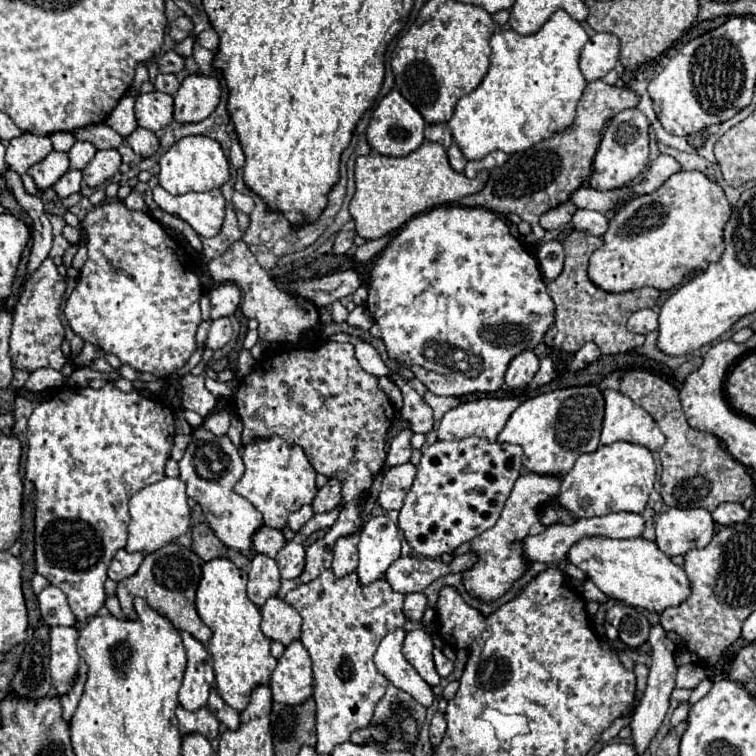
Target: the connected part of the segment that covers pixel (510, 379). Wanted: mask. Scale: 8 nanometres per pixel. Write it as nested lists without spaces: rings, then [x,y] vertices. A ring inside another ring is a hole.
[[[532,351],[516,355],[506,371],[506,385],[512,389],[524,389],[538,371],[538,357]]]

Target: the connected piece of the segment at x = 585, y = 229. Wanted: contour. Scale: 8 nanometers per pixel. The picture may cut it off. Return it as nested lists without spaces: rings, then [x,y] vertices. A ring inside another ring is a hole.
[[[576,209],[572,213],[570,223],[576,231],[586,233],[586,235],[596,235],[596,237],[600,237],[608,229],[608,217],[598,211],[588,211],[588,209]]]

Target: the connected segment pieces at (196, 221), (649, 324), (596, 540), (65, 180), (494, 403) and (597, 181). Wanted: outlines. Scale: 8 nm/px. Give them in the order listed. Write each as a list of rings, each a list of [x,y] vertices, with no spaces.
[[[156,187],[154,201],[162,211],[186,221],[202,237],[214,237],[220,233],[226,205],[220,189],[206,193],[172,195],[166,189]]]
[[[640,309],[640,311],[632,313],[628,319],[628,329],[632,333],[646,335],[650,331],[656,331],[656,327],[658,327],[658,313],[652,309]]]
[[[602,535],[582,537],[568,551],[568,561],[582,569],[590,581],[608,597],[626,605],[662,613],[668,605],[680,605],[690,593],[688,577],[648,539],[610,539]]]
[[[68,171],[54,185],[54,191],[58,193],[58,197],[68,197],[72,193],[80,193],[80,183],[82,183],[82,171]]]
[[[478,399],[460,403],[458,407],[450,409],[438,427],[440,441],[464,439],[464,437],[484,437],[490,443],[496,441],[498,433],[506,425],[510,413],[524,401],[520,399]]]
[[[624,109],[622,113],[618,113],[616,117],[610,119],[600,147],[594,155],[594,163],[592,163],[592,173],[590,173],[590,187],[598,189],[598,191],[608,191],[608,189],[618,189],[624,187],[628,183],[632,183],[634,179],[638,179],[638,175],[646,169],[648,165],[648,117],[640,111],[640,109]]]

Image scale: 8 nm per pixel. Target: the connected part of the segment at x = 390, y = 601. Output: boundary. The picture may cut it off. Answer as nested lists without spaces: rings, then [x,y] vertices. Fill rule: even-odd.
[[[324,571],[314,581],[298,585],[284,601],[304,619],[300,641],[312,657],[318,737],[316,753],[330,755],[334,747],[348,741],[356,729],[370,723],[376,703],[386,693],[388,679],[378,673],[372,655],[386,633],[406,623],[402,613],[404,595],[392,591],[386,579],[362,587],[356,573],[336,579],[332,571]]]

